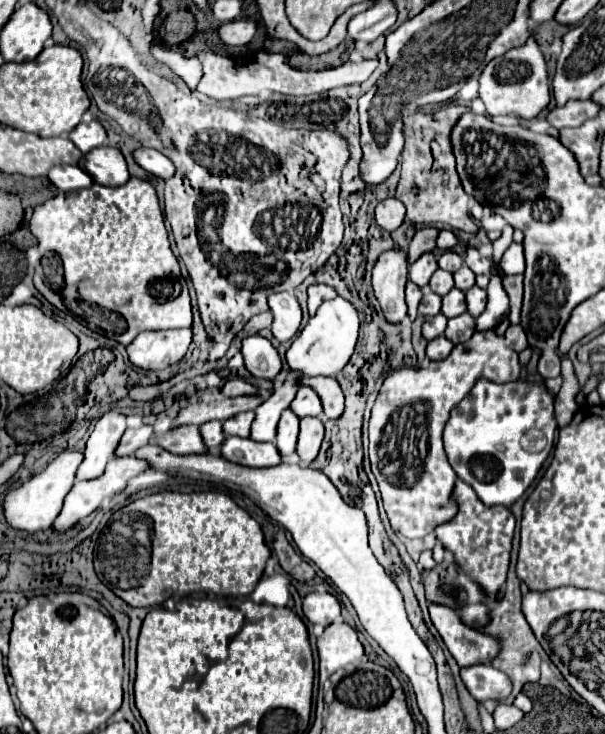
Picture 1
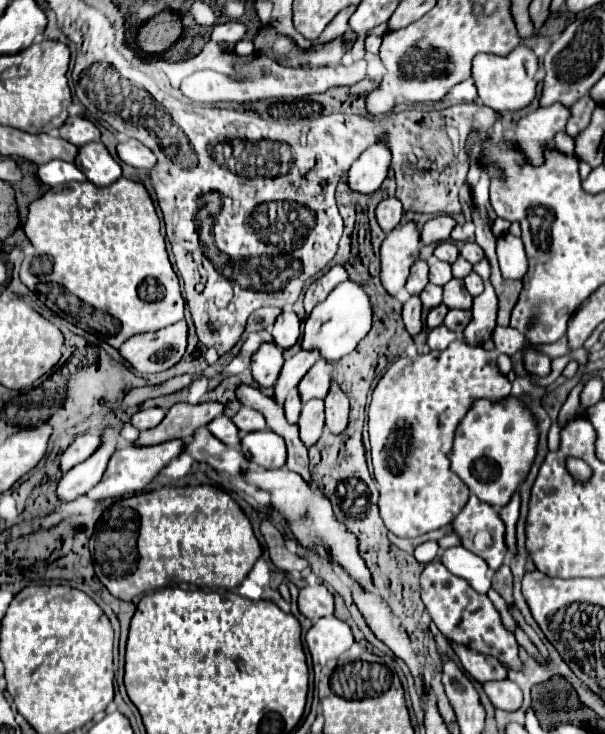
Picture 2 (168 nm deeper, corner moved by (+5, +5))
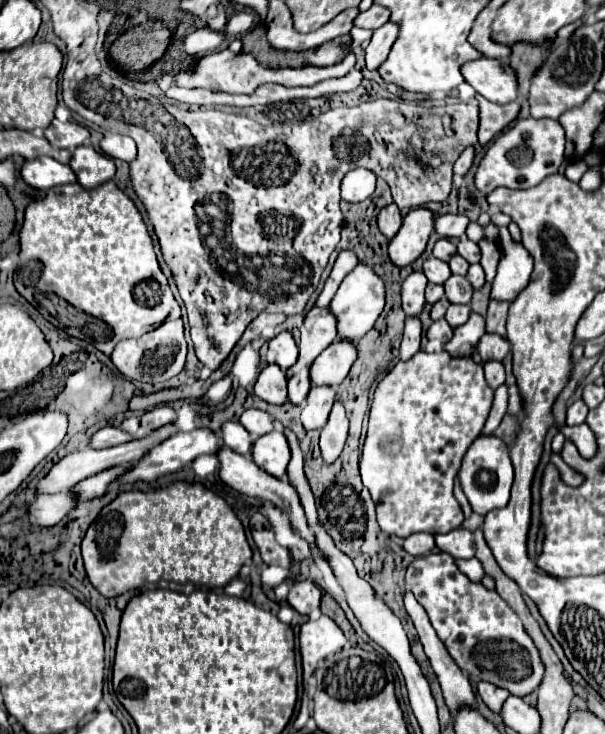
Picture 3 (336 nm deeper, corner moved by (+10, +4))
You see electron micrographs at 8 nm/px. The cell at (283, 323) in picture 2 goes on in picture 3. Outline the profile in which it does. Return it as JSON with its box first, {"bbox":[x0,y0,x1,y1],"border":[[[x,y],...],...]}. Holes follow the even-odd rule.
{"bbox":[270,331,298,371],"border":[[[282,331],[276,339],[272,339],[270,349],[274,351],[274,361],[276,361],[276,365],[280,365],[282,371],[290,369],[298,359],[296,343],[288,331]]]}

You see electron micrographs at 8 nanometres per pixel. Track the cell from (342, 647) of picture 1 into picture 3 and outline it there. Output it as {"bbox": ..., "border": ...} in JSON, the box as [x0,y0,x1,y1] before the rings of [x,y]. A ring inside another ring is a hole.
{"bbox":[298,615,346,681],"border":[[[320,615],[318,619],[310,619],[302,625],[298,641],[300,641],[304,681],[306,681],[312,675],[318,661],[322,661],[328,655],[338,653],[342,649],[342,645],[346,643],[346,637],[330,617]]]}

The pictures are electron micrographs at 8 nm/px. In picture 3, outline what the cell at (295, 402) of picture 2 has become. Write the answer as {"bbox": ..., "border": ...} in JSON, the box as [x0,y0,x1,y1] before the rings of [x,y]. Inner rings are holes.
{"bbox":[288,367,312,405],"border":[[[306,367],[300,373],[292,375],[290,381],[288,381],[288,397],[290,397],[290,403],[300,405],[306,399],[308,391],[310,391],[310,385],[312,385],[312,381],[310,381],[310,367]]]}

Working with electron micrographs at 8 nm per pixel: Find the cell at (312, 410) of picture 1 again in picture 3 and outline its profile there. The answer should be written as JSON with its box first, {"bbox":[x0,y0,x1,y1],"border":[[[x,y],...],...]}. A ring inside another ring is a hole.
{"bbox":[312,339,358,387],"border":[[[336,339],[312,363],[312,383],[338,387],[358,357],[358,343]]]}

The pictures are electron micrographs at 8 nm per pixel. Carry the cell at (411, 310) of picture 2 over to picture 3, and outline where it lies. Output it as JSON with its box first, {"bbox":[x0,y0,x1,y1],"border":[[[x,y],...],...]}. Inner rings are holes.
{"bbox":[400,317,420,361],"border":[[[406,317],[404,337],[400,345],[400,359],[408,361],[420,351],[420,319],[418,317]]]}

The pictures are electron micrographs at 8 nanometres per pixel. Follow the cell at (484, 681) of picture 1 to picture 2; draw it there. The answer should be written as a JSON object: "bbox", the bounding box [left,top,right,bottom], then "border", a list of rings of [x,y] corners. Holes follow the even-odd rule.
{"bbox":[483,678,523,712],"border":[[[509,678],[483,682],[483,690],[485,690],[485,694],[489,696],[489,700],[493,702],[495,708],[511,710],[511,712],[521,708],[521,702],[523,702],[521,688],[515,682],[511,682]]]}

